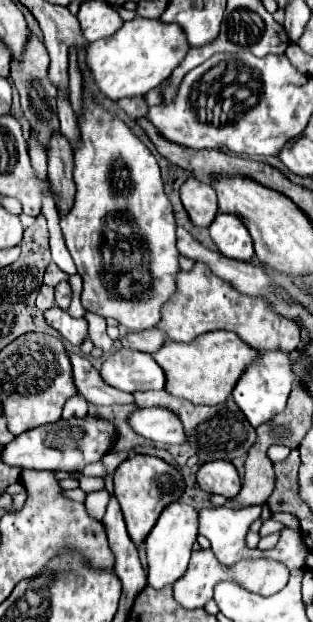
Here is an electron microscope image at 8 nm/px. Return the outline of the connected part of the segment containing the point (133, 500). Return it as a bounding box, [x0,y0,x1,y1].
[115,454,185,546]

